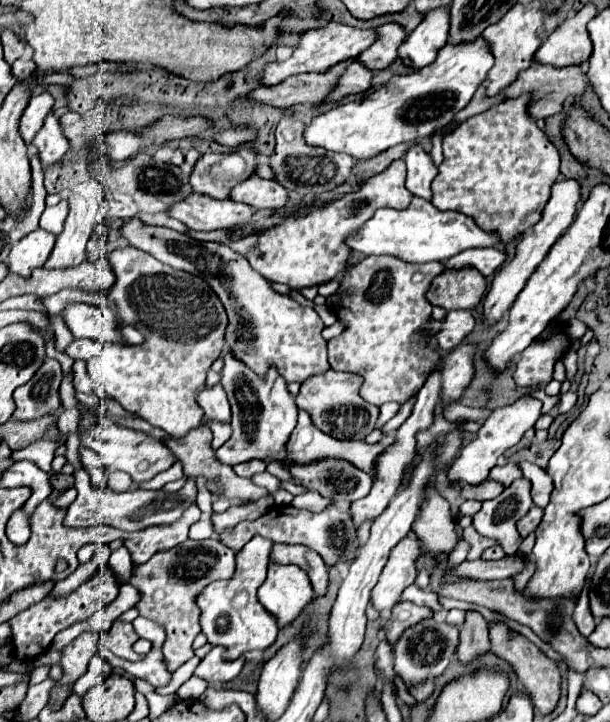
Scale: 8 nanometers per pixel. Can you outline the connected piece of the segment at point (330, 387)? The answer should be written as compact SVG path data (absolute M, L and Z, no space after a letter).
M327 371L323 375L313 375L307 379L297 397L295 403L299 409L305 409L311 415L311 421L323 431L329 433L335 439L361 439L361 423L367 429L375 429L379 407L367 403L359 395L359 387L363 385L363 377L355 373L343 373L343 371Z

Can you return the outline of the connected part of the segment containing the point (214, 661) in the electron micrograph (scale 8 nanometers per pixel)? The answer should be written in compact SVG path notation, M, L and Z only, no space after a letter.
M215 647L211 653L207 653L201 659L199 667L195 669L195 675L207 679L209 683L213 683L213 681L227 683L239 675L243 665L245 665L245 657L227 663L227 659L223 659L223 647Z

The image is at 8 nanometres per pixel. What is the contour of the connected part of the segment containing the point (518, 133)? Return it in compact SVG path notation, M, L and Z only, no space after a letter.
M521 95L519 99L505 99L501 105L463 121L457 129L445 135L443 147L445 159L431 185L431 201L439 211L459 211L471 215L479 227L497 233L505 243L541 219L543 207L549 201L551 185L559 177L559 153L537 127L537 121L527 115L527 95Z

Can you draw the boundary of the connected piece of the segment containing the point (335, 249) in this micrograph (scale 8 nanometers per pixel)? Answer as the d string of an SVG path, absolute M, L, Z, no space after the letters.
M397 159L385 171L367 179L357 191L351 191L329 205L315 207L303 217L287 219L279 227L267 229L261 235L257 249L247 253L251 267L265 279L285 283L297 291L341 277L347 271L347 261L353 253L351 247L345 245L345 237L357 231L379 207L405 209L411 203L413 195L405 187L405 175L405 163L403 159Z

